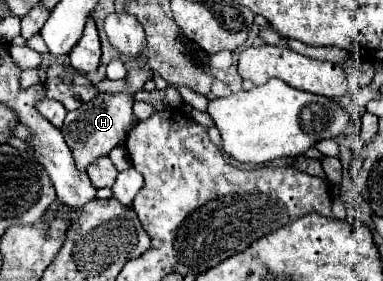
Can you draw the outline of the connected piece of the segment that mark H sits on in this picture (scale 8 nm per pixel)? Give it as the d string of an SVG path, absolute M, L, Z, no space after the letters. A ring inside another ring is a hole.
M134 68L126 76L126 80L128 80L128 90L126 92L120 92L120 94L102 94L94 102L84 104L82 108L66 114L66 120L64 120L64 124L62 124L60 130L62 130L62 136L64 136L66 144L68 144L68 148L72 150L76 168L80 172L84 172L96 158L108 156L108 152L114 146L118 146L120 140L126 138L126 132L130 132L130 128L136 124L136 118L132 114L132 104L134 104L132 94L138 92L138 90L142 90L142 86L144 86L144 82L148 78L152 78L150 70Z

